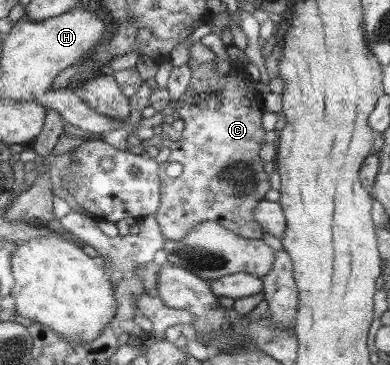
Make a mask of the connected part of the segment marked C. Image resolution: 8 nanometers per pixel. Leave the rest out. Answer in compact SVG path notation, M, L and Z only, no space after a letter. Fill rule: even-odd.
M189 57L190 82L173 109L184 127L180 139L170 143L169 157L159 164L161 206L153 214L165 242L181 240L204 220L224 225L238 237L260 239L263 236L264 230L253 216L254 207L271 189L262 170L262 160L258 158L264 136L260 124L263 98L256 98L256 92L247 88L251 81L244 66L221 74L216 72L215 61L216 58L198 63ZM170 162L182 166L176 177L164 173Z

